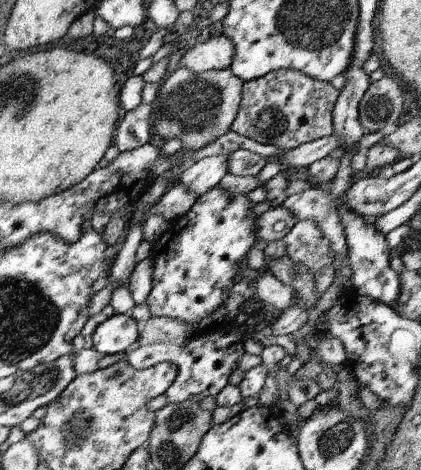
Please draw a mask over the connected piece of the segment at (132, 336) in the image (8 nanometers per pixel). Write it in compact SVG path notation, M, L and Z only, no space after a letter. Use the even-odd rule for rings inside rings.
M114 314L94 330L89 345L99 354L114 355L126 351L138 339L138 323L132 314Z

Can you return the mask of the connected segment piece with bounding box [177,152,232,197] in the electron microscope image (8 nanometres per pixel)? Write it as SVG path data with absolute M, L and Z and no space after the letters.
M232 152L228 155L219 154L203 158L181 172L177 183L186 186L190 192L194 192L196 196L200 197L208 190L212 190L229 173L231 158Z

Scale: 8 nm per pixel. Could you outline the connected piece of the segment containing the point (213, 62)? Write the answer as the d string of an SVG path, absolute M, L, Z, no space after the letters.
M224 35L213 37L203 44L196 44L188 54L184 56L183 66L200 74L210 71L212 68L222 68L230 65L234 54L234 46Z

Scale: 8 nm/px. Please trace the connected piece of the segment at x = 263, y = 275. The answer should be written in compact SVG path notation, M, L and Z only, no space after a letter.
M260 269L258 278L254 282L255 298L262 300L266 306L271 306L283 311L288 306L292 306L295 298L295 290L292 286L287 286L268 269Z

